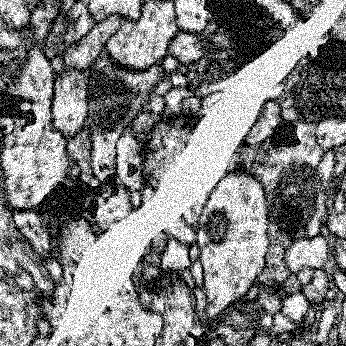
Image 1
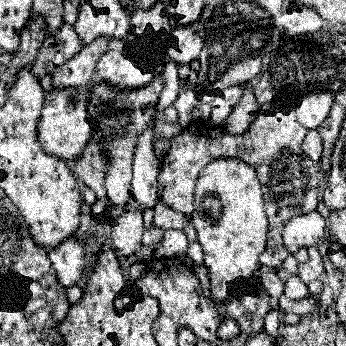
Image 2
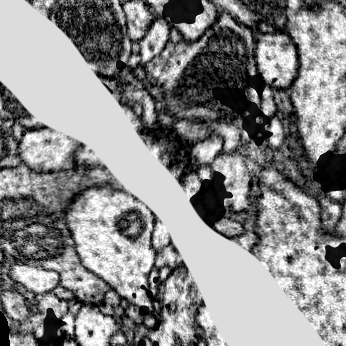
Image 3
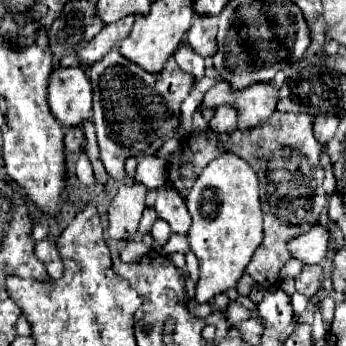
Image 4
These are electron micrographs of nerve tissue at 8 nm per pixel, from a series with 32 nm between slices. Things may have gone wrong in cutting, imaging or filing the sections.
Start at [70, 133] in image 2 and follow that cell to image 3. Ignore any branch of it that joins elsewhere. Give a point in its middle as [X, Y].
[276, 57]

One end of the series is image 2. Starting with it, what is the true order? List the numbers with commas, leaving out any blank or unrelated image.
2, 1, 4, 3

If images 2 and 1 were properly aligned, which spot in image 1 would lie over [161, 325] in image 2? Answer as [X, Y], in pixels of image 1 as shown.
[162, 345]

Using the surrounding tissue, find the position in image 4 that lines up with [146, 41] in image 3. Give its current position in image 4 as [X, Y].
[198, 57]

